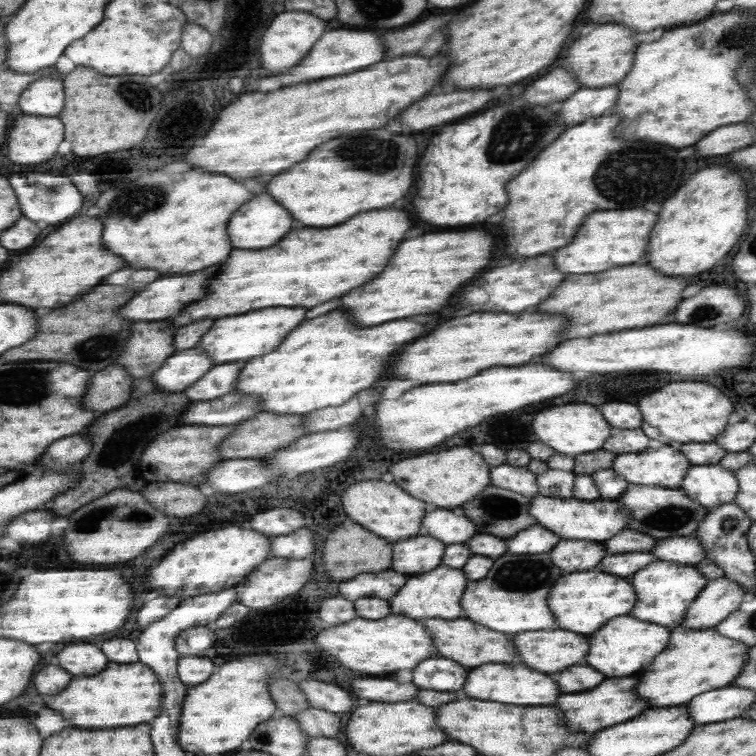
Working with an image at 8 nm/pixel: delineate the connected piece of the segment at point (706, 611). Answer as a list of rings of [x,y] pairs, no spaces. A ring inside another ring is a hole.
[[[730,578],[709,580],[701,594],[694,599],[689,614],[680,628],[713,628],[734,612],[746,597],[747,591]]]

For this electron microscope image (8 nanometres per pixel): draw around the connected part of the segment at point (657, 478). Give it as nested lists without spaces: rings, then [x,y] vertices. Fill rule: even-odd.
[[[670,444],[660,450],[648,448],[638,454],[618,454],[611,469],[629,484],[681,488],[686,470],[693,466],[693,462],[682,454]]]

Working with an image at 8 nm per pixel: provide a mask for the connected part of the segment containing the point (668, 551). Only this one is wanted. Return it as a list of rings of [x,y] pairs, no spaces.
[[[673,536],[658,540],[658,544],[652,548],[652,554],[658,560],[678,562],[688,566],[695,566],[706,558],[704,546],[694,536]]]

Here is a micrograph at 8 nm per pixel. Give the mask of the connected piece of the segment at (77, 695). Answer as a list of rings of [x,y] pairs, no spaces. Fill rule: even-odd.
[[[114,664],[98,676],[74,676],[70,688],[46,698],[46,706],[56,710],[76,728],[120,728],[150,722],[160,710],[160,684],[154,672],[144,664]]]

